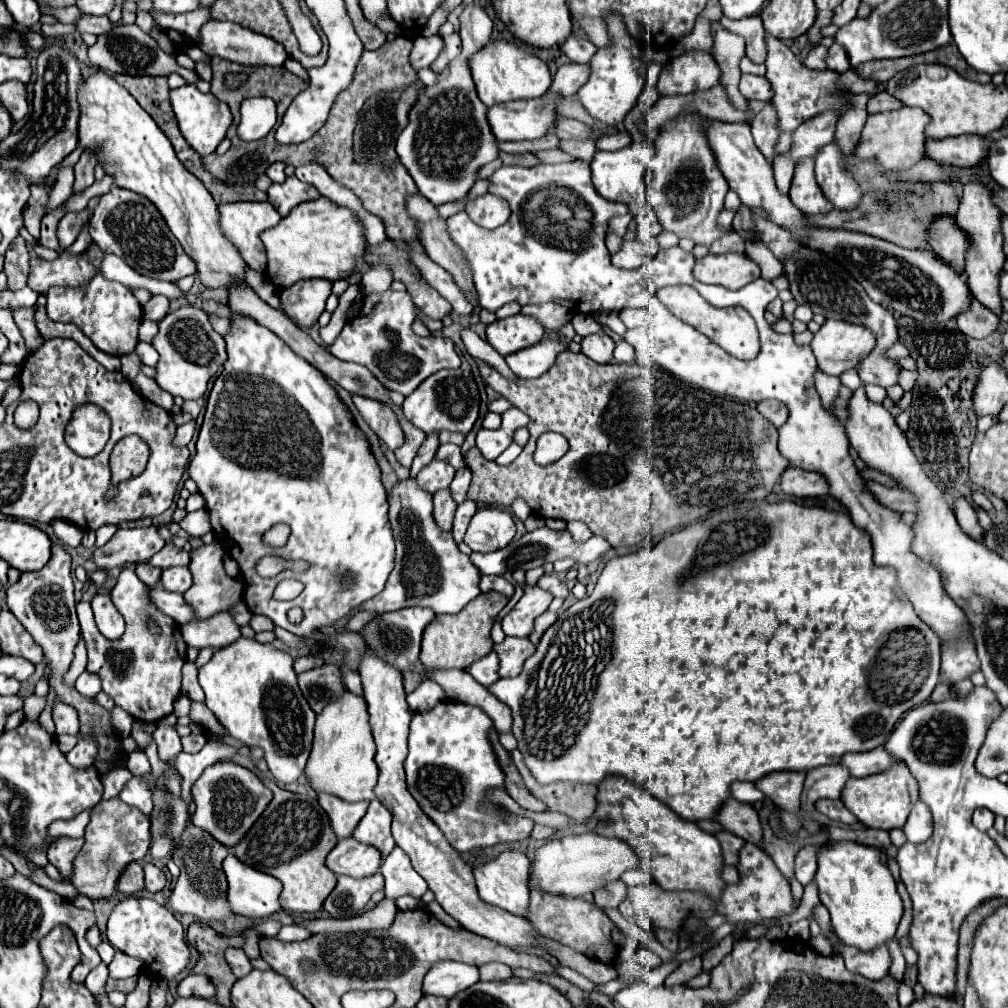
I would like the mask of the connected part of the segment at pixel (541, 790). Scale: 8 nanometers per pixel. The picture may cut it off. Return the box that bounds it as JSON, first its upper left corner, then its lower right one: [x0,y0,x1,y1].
[512,750,596,822]

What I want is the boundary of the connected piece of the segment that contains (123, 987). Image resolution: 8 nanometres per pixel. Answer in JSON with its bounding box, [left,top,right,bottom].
[108,976,138,994]

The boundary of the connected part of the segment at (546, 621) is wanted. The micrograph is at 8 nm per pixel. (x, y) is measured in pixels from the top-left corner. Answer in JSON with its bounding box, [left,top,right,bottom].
[530,612,556,644]

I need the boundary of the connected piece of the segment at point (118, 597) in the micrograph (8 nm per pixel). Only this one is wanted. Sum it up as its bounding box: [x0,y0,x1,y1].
[76,563,186,724]

